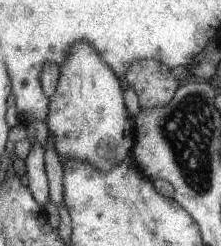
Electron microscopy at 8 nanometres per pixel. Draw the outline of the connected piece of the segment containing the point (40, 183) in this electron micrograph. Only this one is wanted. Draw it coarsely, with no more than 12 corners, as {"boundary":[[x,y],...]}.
{"boundary":[[33,142],[24,160],[28,190],[43,207],[48,198],[44,149]]}

